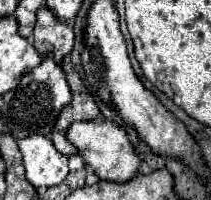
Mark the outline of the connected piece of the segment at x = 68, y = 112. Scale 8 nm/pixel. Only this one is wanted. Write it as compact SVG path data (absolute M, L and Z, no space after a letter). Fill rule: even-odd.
M63 58L63 64L61 64L63 72L65 72L65 78L69 82L69 88L71 88L71 94L73 94L73 100L61 110L53 130L51 130L51 142L53 146L61 152L61 154L77 154L75 146L67 142L65 138L65 132L67 128L75 122L75 120L93 120L97 114L99 114L99 108L95 104L95 100L91 98L91 94L85 90L85 86L81 84L81 78L79 74L75 72L75 66L69 58Z

